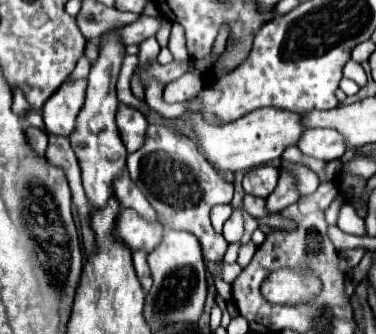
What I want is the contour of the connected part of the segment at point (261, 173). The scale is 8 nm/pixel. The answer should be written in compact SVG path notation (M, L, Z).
M258 166L246 172L242 186L246 194L252 196L260 196L260 198L268 198L268 194L276 188L280 178L280 170L274 166Z

